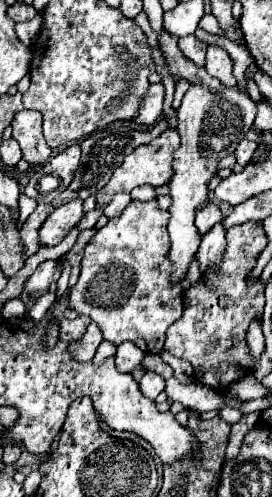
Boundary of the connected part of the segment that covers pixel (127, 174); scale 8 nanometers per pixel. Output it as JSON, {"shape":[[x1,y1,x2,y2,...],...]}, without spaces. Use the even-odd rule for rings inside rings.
{"shape":[[167,129,155,141,151,141,149,145,137,147,131,155,125,157,121,167,115,169,111,181,97,193,97,207,107,205,113,199,113,195,119,193,119,191,131,193,131,189,135,189,139,185,153,185,153,187,167,185,171,181,171,177,173,177,173,151,179,149,179,145,181,145,181,139,179,139,177,129]]}

